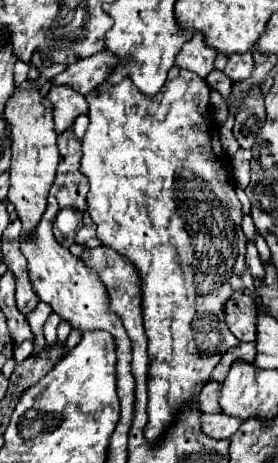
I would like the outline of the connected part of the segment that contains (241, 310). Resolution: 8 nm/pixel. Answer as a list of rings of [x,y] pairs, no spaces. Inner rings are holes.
[[[233,293],[225,305],[227,325],[239,341],[253,341],[257,337],[257,305],[249,293]]]

